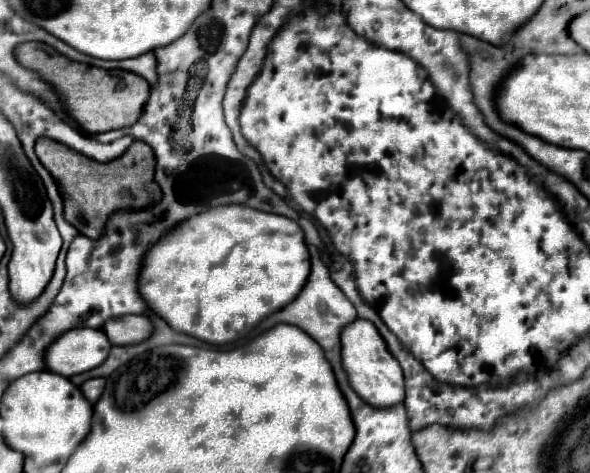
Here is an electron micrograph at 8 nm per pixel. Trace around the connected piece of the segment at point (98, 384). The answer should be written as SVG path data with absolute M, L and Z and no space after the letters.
M93 378L93 380L87 380L83 386L81 386L81 392L85 394L85 398L95 404L97 398L101 398L105 390L105 378Z

